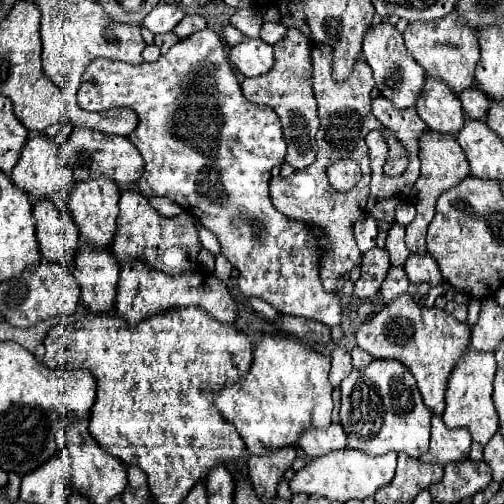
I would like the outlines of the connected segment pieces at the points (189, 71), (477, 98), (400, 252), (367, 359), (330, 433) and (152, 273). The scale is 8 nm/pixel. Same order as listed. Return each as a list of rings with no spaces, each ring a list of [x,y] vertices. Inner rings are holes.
[[[205,28],[203,32],[195,32],[189,38],[179,40],[157,62],[129,66],[115,60],[95,60],[87,68],[77,102],[83,110],[95,112],[97,108],[135,108],[139,116],[139,128],[131,132],[129,140],[137,146],[145,160],[143,174],[137,180],[139,192],[147,198],[169,198],[181,208],[187,208],[201,220],[205,228],[219,236],[223,256],[241,272],[239,288],[245,296],[263,298],[281,314],[319,320],[329,328],[341,326],[343,304],[337,294],[325,292],[321,286],[319,266],[313,254],[313,242],[307,224],[283,216],[269,200],[271,168],[283,164],[287,152],[285,140],[281,136],[279,116],[275,116],[275,112],[271,112],[267,106],[257,106],[245,100],[237,74],[229,64],[225,42],[215,30]]]
[[[469,88],[467,92],[463,92],[463,96],[459,96],[461,104],[463,104],[463,110],[467,114],[467,118],[471,120],[485,120],[487,112],[489,112],[489,106],[491,106],[491,100],[477,88]]]
[[[393,224],[393,228],[387,234],[387,246],[385,246],[389,256],[391,256],[391,264],[393,266],[405,266],[405,260],[411,254],[409,248],[405,246],[403,238],[405,238],[405,226]]]
[[[353,348],[351,358],[353,358],[353,366],[355,368],[365,368],[365,366],[369,366],[373,362],[373,358],[365,350],[361,350],[361,348]]]
[[[331,424],[327,430],[311,430],[303,432],[299,438],[299,448],[309,456],[309,458],[319,458],[335,450],[347,448],[347,436],[341,428],[341,424]]]
[[[121,262],[121,278],[115,304],[115,314],[119,318],[129,320],[131,324],[139,324],[139,320],[149,316],[187,306],[201,306],[209,316],[223,324],[235,324],[237,318],[237,304],[227,286],[215,274],[191,272],[183,276],[169,276],[165,272],[153,270],[145,262]]]

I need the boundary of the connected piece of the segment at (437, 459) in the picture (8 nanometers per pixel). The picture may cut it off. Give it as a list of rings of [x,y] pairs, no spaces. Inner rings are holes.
[[[433,416],[431,422],[431,448],[423,456],[419,456],[421,462],[429,464],[449,464],[449,462],[461,462],[469,458],[471,450],[471,434],[465,428],[449,430],[441,418]]]

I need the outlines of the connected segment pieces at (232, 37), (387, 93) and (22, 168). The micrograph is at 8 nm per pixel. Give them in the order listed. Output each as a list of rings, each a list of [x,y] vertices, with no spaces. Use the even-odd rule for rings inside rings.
[[[229,26],[229,28],[225,28],[225,30],[223,30],[223,38],[227,40],[227,44],[229,44],[229,46],[237,46],[237,44],[239,44],[239,42],[243,42],[247,36],[245,36],[243,32],[239,32],[237,28]]]
[[[381,22],[379,26],[369,28],[369,32],[363,40],[363,56],[373,70],[373,78],[375,78],[375,84],[377,84],[381,96],[391,100],[395,108],[401,108],[401,110],[413,108],[419,98],[419,92],[423,90],[425,72],[423,72],[423,68],[419,68],[419,64],[415,64],[415,58],[407,52],[397,28],[389,22]]]
[[[43,134],[29,136],[17,166],[11,172],[11,180],[17,188],[21,188],[23,192],[27,192],[33,198],[55,198],[57,194],[69,196],[69,192],[73,190],[73,184],[75,184],[71,170],[67,168],[67,164],[63,164],[63,158],[59,156],[57,144]]]

